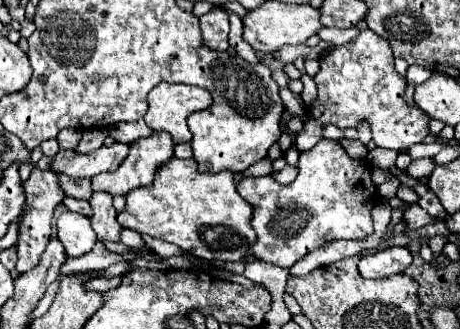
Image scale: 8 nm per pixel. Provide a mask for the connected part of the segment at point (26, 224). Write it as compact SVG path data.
M36 147L32 151L32 175L30 179L26 181L24 189L26 189L26 209L28 213L24 215L24 219L20 221L20 237L18 237L18 243L16 243L16 251L18 251L18 263L16 263L16 271L18 273L26 273L26 271L32 271L36 265L38 265L38 259L40 255L44 253L48 241L50 241L50 223L52 223L52 215L54 215L54 209L56 205L66 197L62 195L62 187L58 183L58 175L52 173L52 171L40 171L36 167L38 159L42 157L42 149Z

